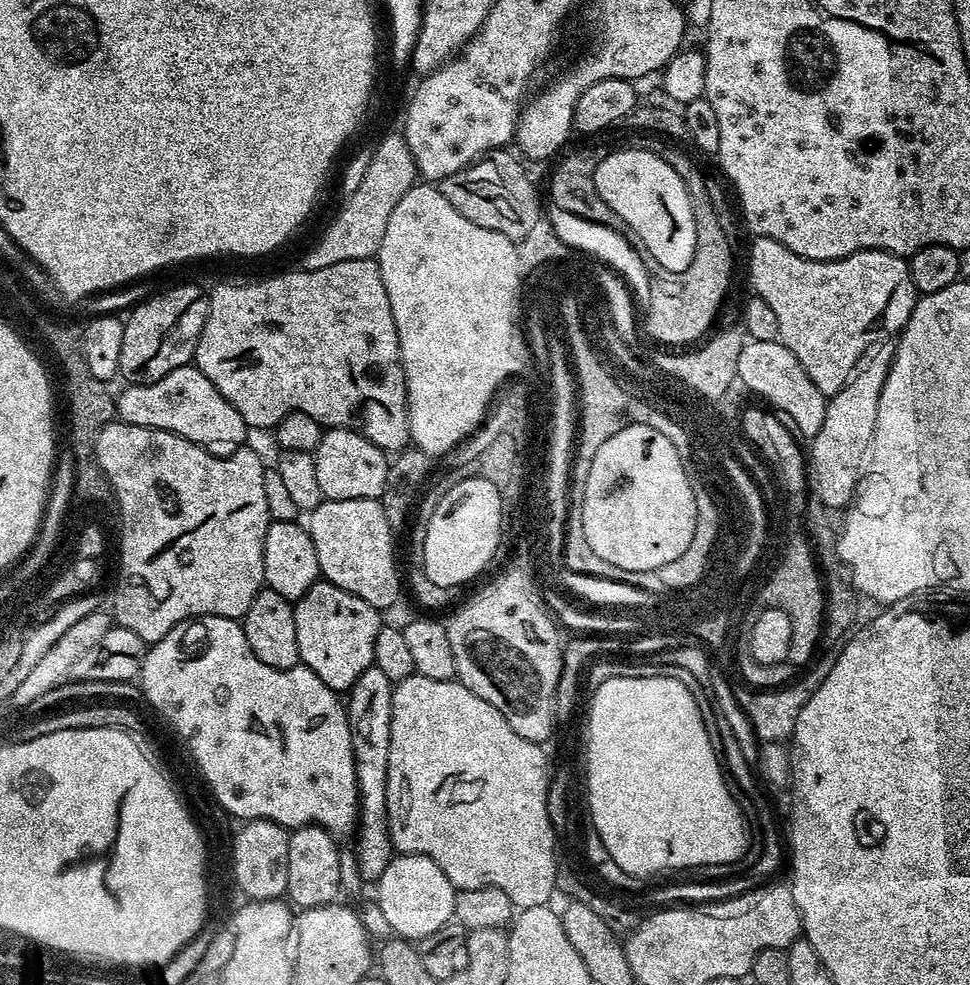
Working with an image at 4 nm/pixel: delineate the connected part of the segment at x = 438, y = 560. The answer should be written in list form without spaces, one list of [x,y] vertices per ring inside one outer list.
[[[458,482],[427,517],[428,525],[424,528],[424,561],[423,570],[431,582],[440,586],[460,588],[467,580],[472,580],[482,570],[488,568],[493,543],[497,540],[500,525],[500,499],[497,493],[492,493],[492,485],[482,482]]]

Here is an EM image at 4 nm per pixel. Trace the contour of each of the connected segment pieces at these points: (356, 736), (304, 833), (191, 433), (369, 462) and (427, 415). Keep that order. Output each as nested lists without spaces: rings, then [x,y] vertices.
[[[375,666],[368,668],[358,678],[358,682],[354,682],[354,686],[347,693],[346,707],[348,710],[348,721],[350,722],[350,738],[354,746],[354,758],[356,759],[356,777],[360,783],[360,814],[358,817],[358,837],[360,841],[356,844],[354,855],[358,865],[358,871],[365,881],[372,880],[371,882],[379,881],[380,876],[386,870],[386,866],[392,861],[394,849],[392,847],[392,839],[390,838],[390,830],[388,829],[388,811],[386,810],[386,782],[388,781],[388,755],[390,754],[390,722],[392,721],[392,690],[394,682],[390,678],[386,678],[386,674],[382,674],[382,670],[378,670]]]
[[[310,823],[289,831],[286,854],[286,886],[288,887],[286,896],[297,909],[317,908],[333,903],[339,897],[336,895],[342,892],[340,882],[342,849],[336,844],[339,844],[337,837],[326,829],[319,828],[317,824]]]
[[[195,366],[170,370],[170,374],[158,378],[152,384],[146,384],[142,388],[131,388],[131,390],[119,393],[115,397],[115,415],[125,424],[137,424],[147,428],[166,430],[178,434],[190,442],[205,446],[216,446],[212,444],[240,446],[247,441],[244,439],[250,435],[250,429],[244,423],[242,414],[238,414],[238,410],[234,410],[234,406],[230,406],[230,402],[226,402],[226,398],[222,398],[222,394],[214,386],[214,382],[210,382],[210,378],[206,378],[206,374],[199,372]]]
[[[329,428],[316,447],[318,486],[329,500],[380,500],[386,490],[389,457],[362,434],[349,428]]]
[[[420,182],[410,189],[394,206],[394,214],[390,214],[390,222],[386,222],[386,234],[382,234],[382,242],[378,253],[378,263],[382,274],[382,286],[386,286],[386,298],[390,298],[390,310],[394,314],[394,326],[398,330],[398,342],[400,343],[400,357],[404,367],[406,378],[406,390],[408,391],[408,421],[412,431],[411,443],[423,452],[427,452],[433,458],[439,458],[443,452],[448,452],[459,440],[464,440],[472,431],[481,427],[478,418],[486,418],[486,414],[478,414],[480,404],[487,404],[486,398],[494,398],[502,385],[509,378],[524,372],[527,357],[524,350],[524,341],[520,336],[520,328],[517,327],[517,262],[516,253],[512,245],[508,244],[502,236],[495,236],[489,232],[483,232],[474,226],[446,198],[440,193],[439,187],[428,182]]]

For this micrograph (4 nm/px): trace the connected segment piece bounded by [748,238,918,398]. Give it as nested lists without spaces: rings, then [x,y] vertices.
[[[756,238],[753,241],[752,253],[748,256],[748,272],[756,287],[753,288],[755,295],[761,296],[778,318],[780,343],[792,351],[794,358],[798,358],[817,390],[825,398],[831,398],[848,383],[865,353],[885,338],[895,337],[910,318],[918,293],[912,281],[909,261],[903,255],[883,252],[880,248],[862,250],[854,259],[807,260],[776,240]]]

